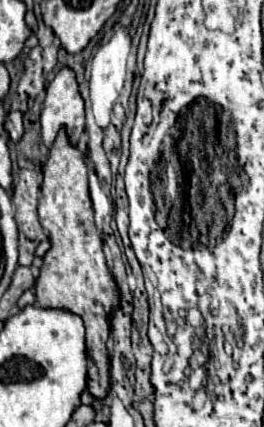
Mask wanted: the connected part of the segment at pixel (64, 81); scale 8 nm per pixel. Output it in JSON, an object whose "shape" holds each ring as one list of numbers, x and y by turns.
{"shape":[[62,67,56,77,48,83,42,109,42,141,46,147,54,143,60,127,66,127,72,143,78,143,78,137,84,131,84,99,78,91,76,73,70,67]]}

